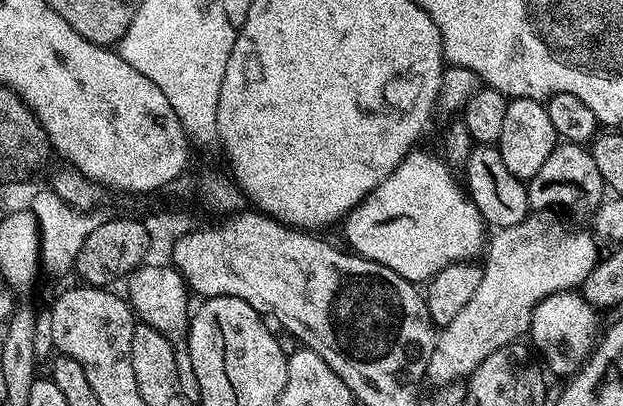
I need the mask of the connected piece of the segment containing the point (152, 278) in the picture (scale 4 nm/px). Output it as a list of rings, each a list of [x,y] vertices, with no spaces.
[[[142,265],[130,275],[129,294],[127,300],[133,307],[136,317],[144,325],[155,328],[167,336],[167,340],[175,350],[175,366],[179,370],[189,370],[191,366],[191,356],[189,355],[189,344],[187,341],[187,327],[191,317],[191,305],[189,298],[191,292],[182,280],[182,276],[176,270],[176,267],[166,266],[149,266]]]

